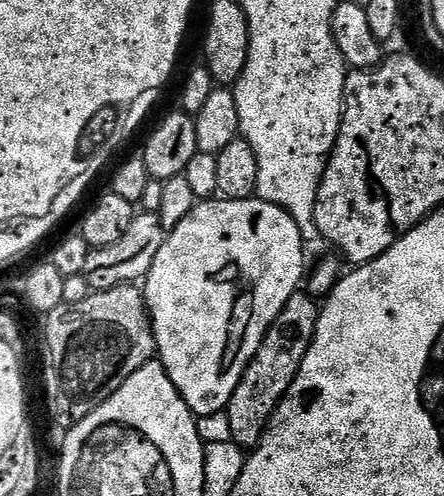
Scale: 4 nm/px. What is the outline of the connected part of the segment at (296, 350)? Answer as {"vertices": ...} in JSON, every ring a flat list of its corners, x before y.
{"vertices":[[296,291,290,298,290,302,286,302,286,306,282,306,282,314,278,314,278,318,274,318,266,338,262,338,262,346,258,346,258,354,254,354,250,366,246,366,246,374,242,374,242,382,238,382,238,390,234,390,226,409,226,415,232,427,232,442,240,445,244,450,255,449,256,445,260,443,264,431,271,425,272,415,278,411,281,404,285,403,288,391,294,387,296,375,302,371,304,359,312,345,320,310,321,305,309,296,307,291]]}

